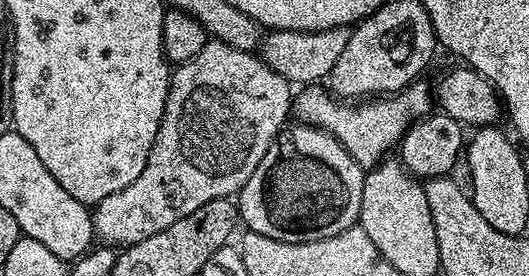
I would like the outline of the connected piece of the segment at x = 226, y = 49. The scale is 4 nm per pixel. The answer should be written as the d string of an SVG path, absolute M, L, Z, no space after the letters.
M210 40L203 48L203 52L199 52L199 56L191 56L191 60L180 63L172 71L169 79L169 91L167 92L167 104L163 108L163 120L159 124L155 144L147 156L147 164L143 168L139 180L127 184L127 188L107 196L107 200L98 202L96 206L92 207L94 235L102 243L113 248L134 246L139 244L139 240L147 240L147 236L154 236L157 232L161 232L163 228L170 227L175 221L190 216L191 213L195 212L197 208L201 208L203 204L207 204L208 201L213 201L216 198L228 199L230 196L236 195L243 188L243 184L247 184L247 180L251 180L251 172L255 172L255 168L259 168L259 160L263 160L267 148L277 139L277 133L286 125L287 119L285 117L291 114L291 103L295 98L294 91L289 90L292 90L291 83L283 76L279 76L279 72L267 68L267 64L262 62L256 53L231 48L231 44Z

